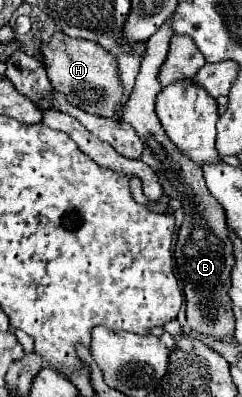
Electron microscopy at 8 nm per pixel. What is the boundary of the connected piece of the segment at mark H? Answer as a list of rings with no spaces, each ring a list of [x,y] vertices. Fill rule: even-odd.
[[[55,32],[47,44],[41,46],[41,60],[47,66],[47,76],[55,90],[63,92],[69,104],[105,118],[117,118],[115,102],[123,98],[123,86],[119,82],[119,66],[115,56],[103,46],[89,40],[75,40],[63,32]]]

